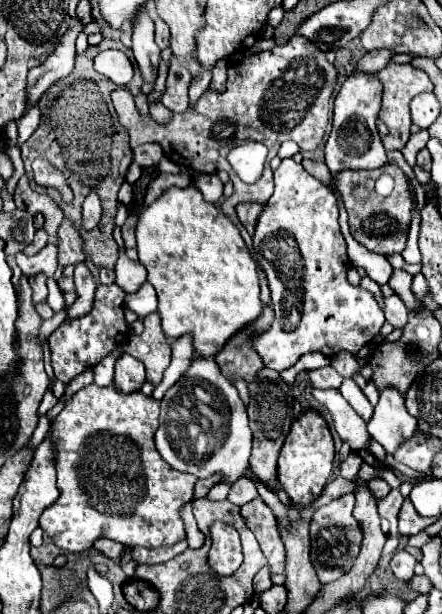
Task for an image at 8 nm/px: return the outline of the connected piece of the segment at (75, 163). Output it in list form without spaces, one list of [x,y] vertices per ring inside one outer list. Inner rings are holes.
[[[104,40],[100,46],[90,46],[86,52],[78,54],[76,66],[72,70],[72,76],[52,84],[52,88],[40,98],[40,126],[30,136],[30,140],[22,146],[22,160],[26,164],[26,174],[32,176],[30,164],[42,156],[48,162],[54,162],[54,166],[66,176],[68,186],[72,188],[74,202],[70,206],[62,204],[62,212],[66,220],[72,220],[72,226],[78,228],[78,234],[82,238],[84,254],[96,264],[114,268],[118,260],[118,246],[112,238],[114,230],[114,214],[118,204],[118,188],[126,180],[128,166],[132,164],[132,150],[128,146],[128,132],[116,124],[116,112],[110,102],[110,94],[120,88],[114,82],[110,82],[106,76],[98,74],[92,68],[92,60],[98,52],[108,48],[122,48],[120,42]],[[96,190],[102,200],[102,220],[94,230],[82,230],[80,228],[80,206],[84,196]]]

